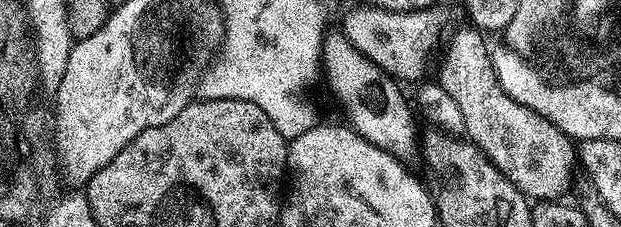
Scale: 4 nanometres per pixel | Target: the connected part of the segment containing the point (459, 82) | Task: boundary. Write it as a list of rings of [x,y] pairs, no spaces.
[[[466,25],[455,36],[452,37],[451,41],[447,45],[447,52],[443,55],[443,64],[439,67],[439,75],[437,75],[437,81],[445,93],[449,93],[449,97],[453,97],[453,101],[457,101],[457,105],[461,109],[461,113],[465,116],[465,135],[466,138],[470,139],[472,143],[478,145],[483,152],[489,157],[489,161],[493,161],[493,165],[497,165],[497,169],[505,177],[509,177],[513,181],[513,185],[517,185],[517,189],[521,189],[521,193],[526,195],[528,200],[531,201],[559,201],[564,198],[563,195],[571,187],[571,173],[573,167],[577,165],[577,147],[576,144],[570,139],[565,133],[561,133],[561,129],[557,129],[557,125],[553,125],[545,117],[541,117],[541,113],[533,113],[533,109],[529,109],[525,105],[521,105],[509,98],[507,94],[501,89],[497,77],[493,73],[493,67],[491,65],[491,57],[489,52],[488,44],[483,44],[485,39],[484,32],[480,31],[478,27],[474,25]]]

